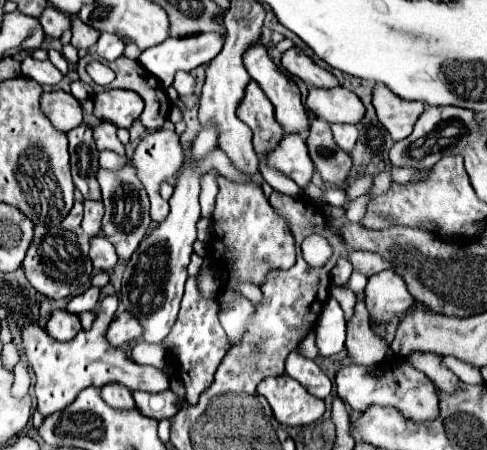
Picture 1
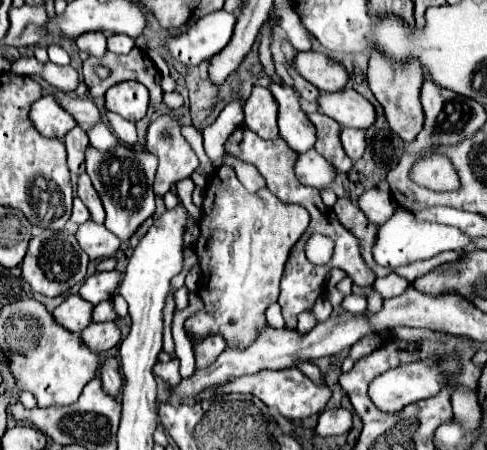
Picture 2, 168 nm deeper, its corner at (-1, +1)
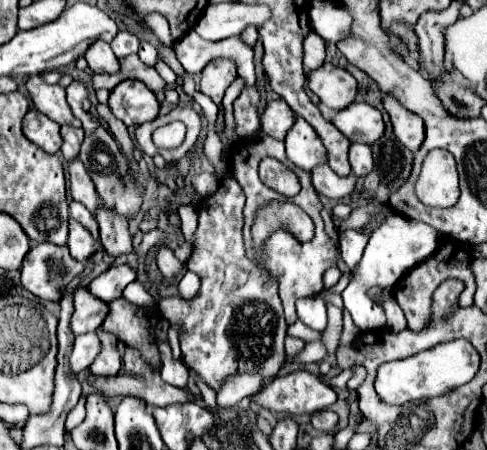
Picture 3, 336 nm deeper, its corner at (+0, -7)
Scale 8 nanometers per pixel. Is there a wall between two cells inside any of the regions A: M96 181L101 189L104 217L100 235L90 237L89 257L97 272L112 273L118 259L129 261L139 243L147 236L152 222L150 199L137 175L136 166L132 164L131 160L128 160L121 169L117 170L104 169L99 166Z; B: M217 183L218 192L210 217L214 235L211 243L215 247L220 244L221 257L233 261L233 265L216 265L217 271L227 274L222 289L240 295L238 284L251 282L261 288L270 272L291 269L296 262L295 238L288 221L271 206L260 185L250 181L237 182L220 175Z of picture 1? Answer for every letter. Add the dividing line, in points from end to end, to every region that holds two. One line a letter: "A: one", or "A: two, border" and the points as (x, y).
A: two, border (100, 234), (110, 242), (118, 258)
B: one

